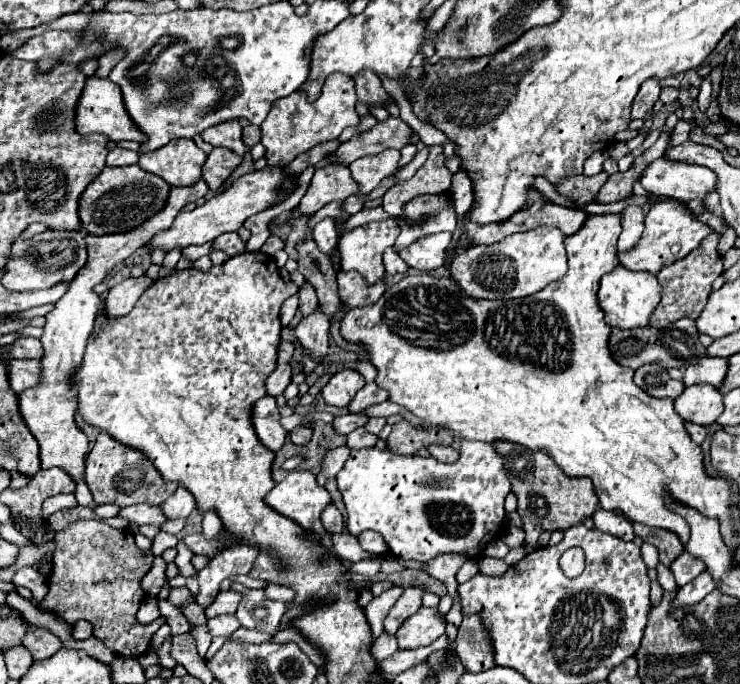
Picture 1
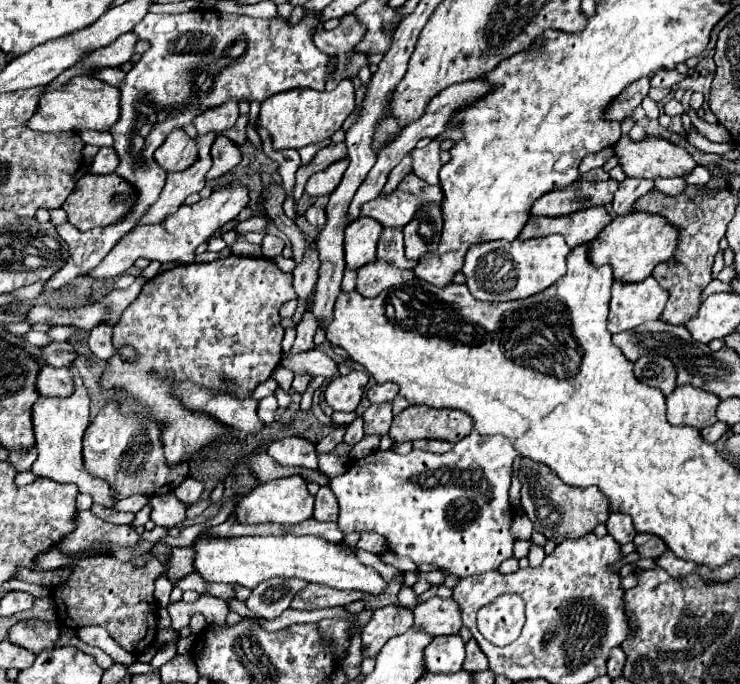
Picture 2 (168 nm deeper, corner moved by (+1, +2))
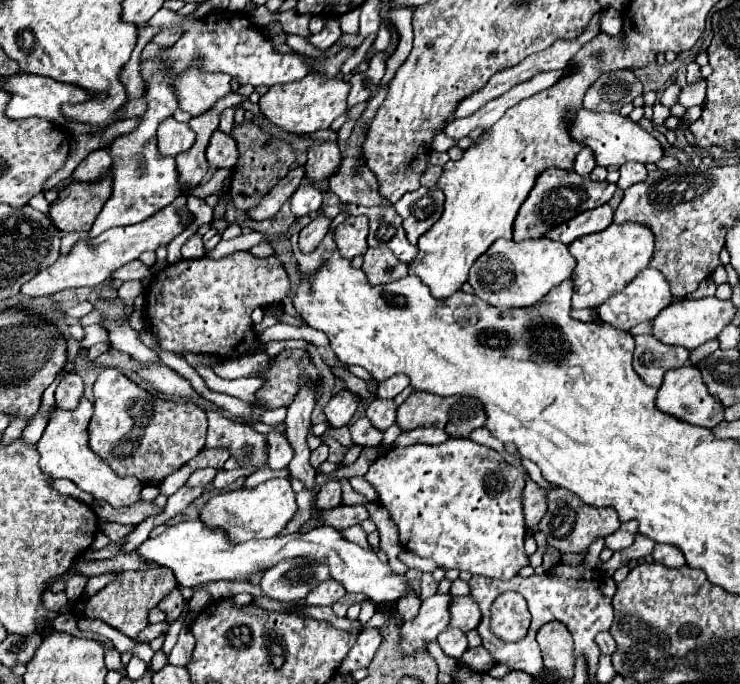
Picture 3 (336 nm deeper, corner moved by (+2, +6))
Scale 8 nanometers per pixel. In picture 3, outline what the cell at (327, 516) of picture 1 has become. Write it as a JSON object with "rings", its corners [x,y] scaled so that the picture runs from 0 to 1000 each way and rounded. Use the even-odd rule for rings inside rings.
{"rings":[[[446,702],[441,705],[427,728],[427,743],[430,746],[449,746],[454,740],[462,737],[462,716],[459,716],[459,705],[457,702]]]}

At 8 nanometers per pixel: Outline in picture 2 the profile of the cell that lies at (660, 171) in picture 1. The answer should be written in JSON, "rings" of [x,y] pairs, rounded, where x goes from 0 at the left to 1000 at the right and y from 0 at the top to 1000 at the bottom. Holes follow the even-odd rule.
{"rings":[[[839,196],[834,211],[828,211],[828,222],[836,231],[836,243],[847,257],[874,257],[877,263],[885,263],[888,257],[893,260],[912,260],[912,257],[926,257],[931,249],[939,246],[939,234],[934,231],[926,216],[912,213],[896,202],[888,199],[872,199],[869,205],[853,205],[850,196]]]}

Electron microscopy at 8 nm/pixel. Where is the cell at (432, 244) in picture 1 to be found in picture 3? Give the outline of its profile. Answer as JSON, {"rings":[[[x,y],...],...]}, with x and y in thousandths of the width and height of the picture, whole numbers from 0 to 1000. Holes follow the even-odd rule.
{"rings":[[[581,243],[568,260],[568,275],[562,281],[546,284],[535,298],[535,310],[543,316],[543,330],[549,336],[551,354],[565,357],[565,348],[578,339],[592,319],[597,316],[600,284],[589,278],[589,263],[595,260],[597,246]]]}

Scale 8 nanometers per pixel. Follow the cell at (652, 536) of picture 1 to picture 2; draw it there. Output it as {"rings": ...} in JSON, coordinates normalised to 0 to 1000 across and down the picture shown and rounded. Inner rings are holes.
{"rings":[[[861,781],[858,784],[858,807],[864,810],[864,816],[888,816],[899,807],[899,792],[891,789],[891,784],[882,781]]]}

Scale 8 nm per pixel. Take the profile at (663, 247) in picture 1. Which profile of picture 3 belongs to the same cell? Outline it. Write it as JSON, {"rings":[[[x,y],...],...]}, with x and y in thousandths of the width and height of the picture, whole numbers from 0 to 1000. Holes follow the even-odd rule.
{"rings":[[[824,327],[814,339],[776,351],[768,365],[778,377],[778,392],[773,401],[778,409],[773,450],[808,450],[816,439],[822,439],[822,433],[838,427],[849,412],[857,409],[857,404],[876,392],[884,368],[884,345],[870,327]]]}

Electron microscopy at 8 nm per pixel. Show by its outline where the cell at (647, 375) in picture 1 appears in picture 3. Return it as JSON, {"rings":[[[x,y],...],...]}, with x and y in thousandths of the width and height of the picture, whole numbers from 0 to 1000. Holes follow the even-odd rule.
{"rings":[[[857,491],[857,497],[857,541],[876,564],[892,567],[892,558],[897,558],[897,547],[903,541],[919,538],[930,529],[932,515],[927,509],[892,503],[892,497],[886,497],[884,491]]]}

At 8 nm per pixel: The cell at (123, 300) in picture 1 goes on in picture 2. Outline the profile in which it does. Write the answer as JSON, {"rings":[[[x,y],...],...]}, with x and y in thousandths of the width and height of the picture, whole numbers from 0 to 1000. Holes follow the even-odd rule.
{"rings":[[[131,477],[123,482],[123,494],[120,494],[120,512],[136,523],[136,526],[147,526],[155,518],[153,500],[150,500],[150,480],[147,477]]]}

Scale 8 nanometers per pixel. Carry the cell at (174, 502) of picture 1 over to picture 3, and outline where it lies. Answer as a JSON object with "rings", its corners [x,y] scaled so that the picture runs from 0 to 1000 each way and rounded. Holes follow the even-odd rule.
{"rings":[[[270,684],[265,690],[259,690],[259,696],[254,699],[251,711],[254,713],[265,713],[265,711],[278,711],[281,705],[286,705],[286,699],[292,696],[292,687],[289,684]]]}

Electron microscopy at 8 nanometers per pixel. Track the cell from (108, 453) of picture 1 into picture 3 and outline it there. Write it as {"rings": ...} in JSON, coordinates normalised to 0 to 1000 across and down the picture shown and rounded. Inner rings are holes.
{"rings":[[[143,538],[135,544],[130,561],[127,561],[127,608],[119,623],[119,652],[124,661],[130,661],[159,696],[181,696],[192,708],[200,708],[205,702],[219,705],[227,693],[246,684],[254,673],[259,673],[278,646],[278,602],[268,596],[259,588],[235,588],[235,585],[219,585],[208,582],[203,573],[192,570],[181,558],[176,558],[162,541]]]}

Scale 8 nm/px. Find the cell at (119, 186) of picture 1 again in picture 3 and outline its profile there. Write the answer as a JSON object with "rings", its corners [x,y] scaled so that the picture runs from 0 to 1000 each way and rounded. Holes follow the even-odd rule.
{"rings":[[[151,257],[130,266],[97,266],[68,298],[68,319],[84,339],[119,339],[151,287]]]}

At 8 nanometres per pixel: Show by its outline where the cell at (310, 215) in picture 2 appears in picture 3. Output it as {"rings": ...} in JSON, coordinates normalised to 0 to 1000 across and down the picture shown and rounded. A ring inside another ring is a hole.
{"rings":[[[405,272],[392,289],[392,298],[397,316],[414,316],[435,301],[435,281],[424,272]]]}

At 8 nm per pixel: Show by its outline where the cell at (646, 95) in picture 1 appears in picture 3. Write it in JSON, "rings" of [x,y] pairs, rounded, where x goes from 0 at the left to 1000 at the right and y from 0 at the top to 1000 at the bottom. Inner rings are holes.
{"rings":[[[832,102],[800,123],[789,143],[789,158],[800,164],[835,164],[859,140],[868,140],[868,135],[868,120],[851,102]]]}

